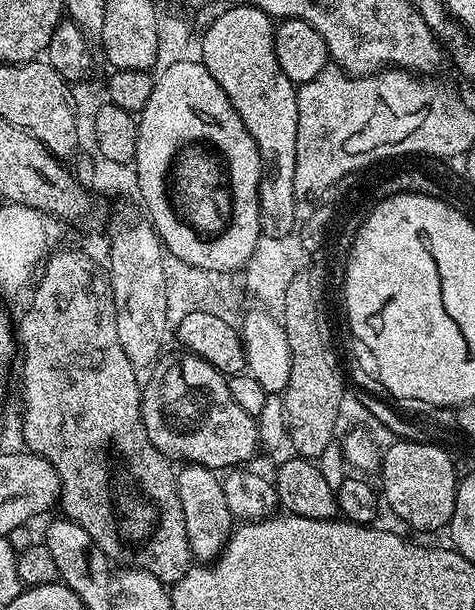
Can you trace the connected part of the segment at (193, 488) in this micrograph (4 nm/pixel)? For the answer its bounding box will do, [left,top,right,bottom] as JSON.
[177,463,233,565]

